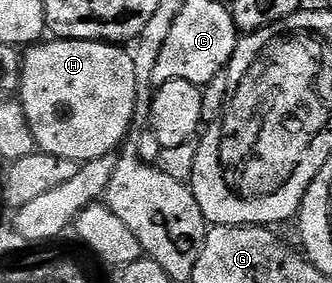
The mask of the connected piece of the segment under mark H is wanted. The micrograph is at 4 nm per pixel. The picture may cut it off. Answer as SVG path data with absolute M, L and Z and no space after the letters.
M50 40L30 46L22 54L19 71L17 100L23 106L38 152L80 163L112 156L126 140L133 119L137 79L132 54L118 44L105 41Z

